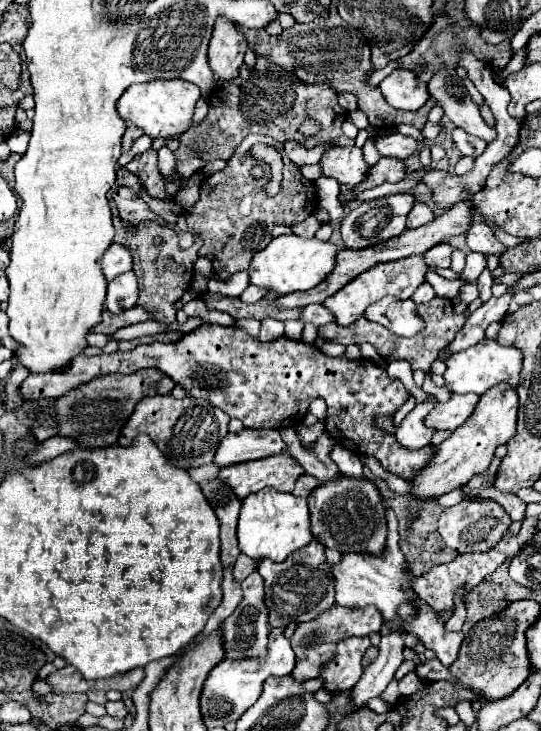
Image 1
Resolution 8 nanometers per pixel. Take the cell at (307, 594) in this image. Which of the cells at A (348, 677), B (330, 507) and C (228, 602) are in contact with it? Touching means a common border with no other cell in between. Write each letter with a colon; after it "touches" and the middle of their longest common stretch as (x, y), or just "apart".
A: apart
B: touches (320, 542)
C: apart

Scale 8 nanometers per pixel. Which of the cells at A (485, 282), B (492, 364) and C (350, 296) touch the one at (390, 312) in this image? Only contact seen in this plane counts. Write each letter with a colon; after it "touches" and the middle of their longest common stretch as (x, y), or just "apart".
A: apart
B: apart
C: touches (382, 298)

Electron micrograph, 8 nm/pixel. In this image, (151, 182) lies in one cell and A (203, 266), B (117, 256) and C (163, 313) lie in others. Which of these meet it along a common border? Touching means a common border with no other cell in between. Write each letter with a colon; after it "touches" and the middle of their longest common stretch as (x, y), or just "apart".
A: apart
B: apart
C: touches (135, 175)

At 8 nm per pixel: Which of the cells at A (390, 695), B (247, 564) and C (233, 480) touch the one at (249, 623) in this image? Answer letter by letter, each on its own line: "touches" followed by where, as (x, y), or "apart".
A: apart
B: touches (248, 575)
C: apart

